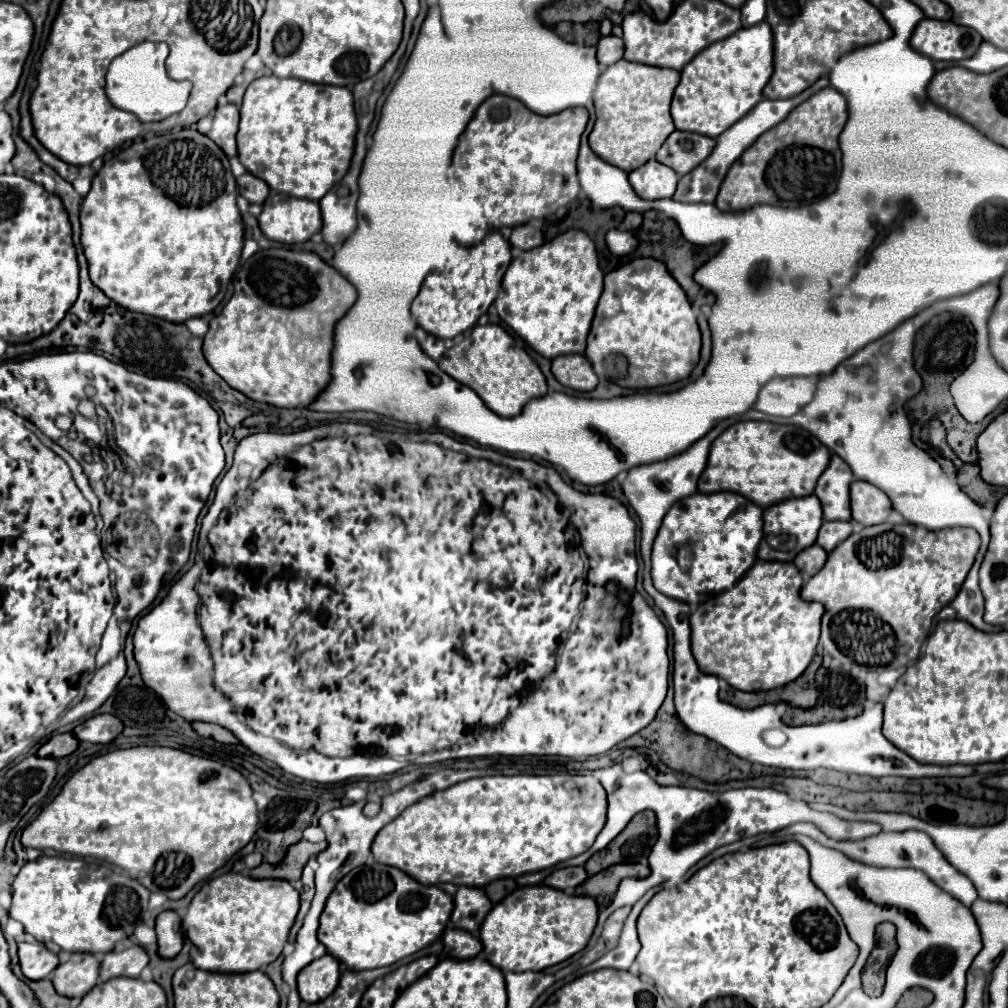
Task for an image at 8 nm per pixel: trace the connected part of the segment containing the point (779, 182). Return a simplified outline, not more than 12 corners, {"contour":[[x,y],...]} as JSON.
{"contour":[[828,86],[730,166],[716,206],[832,194],[846,100]]}

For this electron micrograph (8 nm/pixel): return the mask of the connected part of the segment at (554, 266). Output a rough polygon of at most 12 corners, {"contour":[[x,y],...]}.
{"contour":[[566,230],[510,262],[494,306],[544,358],[584,354],[602,278]]}

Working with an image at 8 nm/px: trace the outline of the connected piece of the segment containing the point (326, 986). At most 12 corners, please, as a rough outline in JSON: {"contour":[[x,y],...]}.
{"contour":[[326,954],[300,970],[306,1004],[336,990],[340,962]]}

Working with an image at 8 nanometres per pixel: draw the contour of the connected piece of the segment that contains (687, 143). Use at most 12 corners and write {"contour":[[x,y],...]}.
{"contour":[[674,130],[656,154],[678,176],[694,170],[716,140]]}

